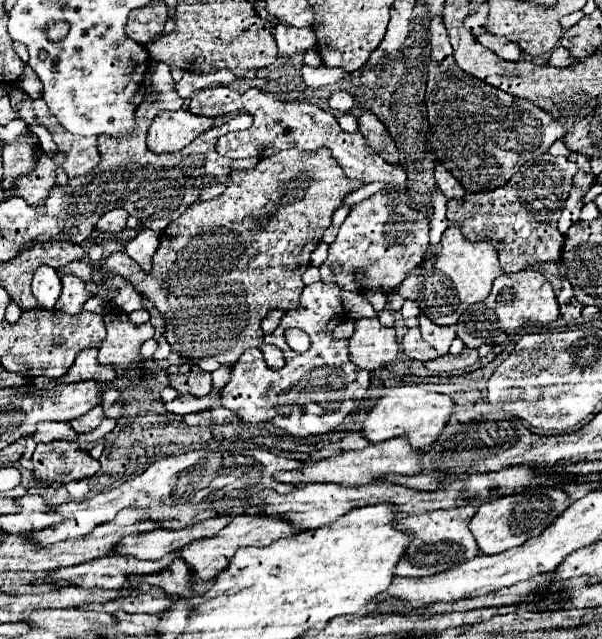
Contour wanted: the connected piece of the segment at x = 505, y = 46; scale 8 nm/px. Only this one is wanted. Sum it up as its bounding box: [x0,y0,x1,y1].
[476,33,522,61]

